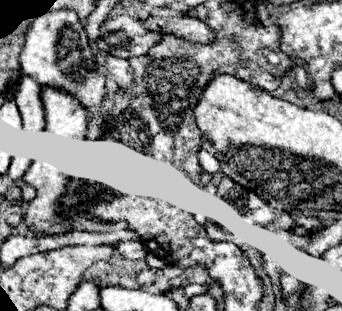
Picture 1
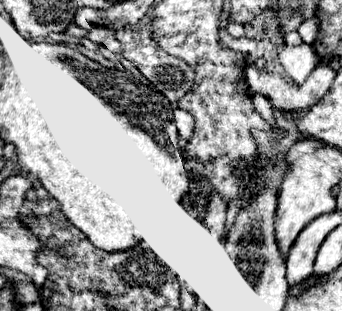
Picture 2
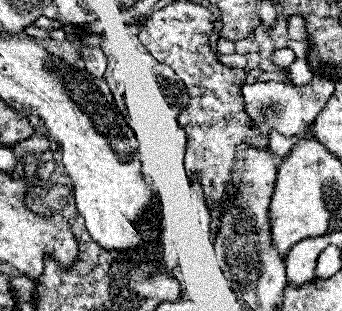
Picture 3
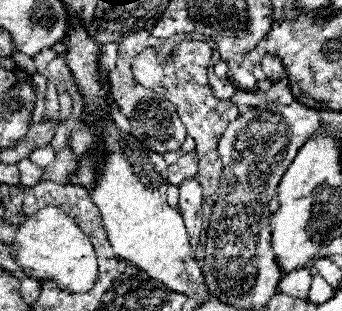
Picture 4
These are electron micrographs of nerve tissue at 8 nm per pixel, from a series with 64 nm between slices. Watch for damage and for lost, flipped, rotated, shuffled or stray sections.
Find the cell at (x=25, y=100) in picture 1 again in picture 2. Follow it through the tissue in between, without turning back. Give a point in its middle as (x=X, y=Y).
(x=301, y=258)

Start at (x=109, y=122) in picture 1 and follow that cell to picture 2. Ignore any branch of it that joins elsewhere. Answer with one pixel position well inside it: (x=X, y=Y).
(x=90, y=285)

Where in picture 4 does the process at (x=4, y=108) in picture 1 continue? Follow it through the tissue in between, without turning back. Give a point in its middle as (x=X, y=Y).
(x=321, y=292)

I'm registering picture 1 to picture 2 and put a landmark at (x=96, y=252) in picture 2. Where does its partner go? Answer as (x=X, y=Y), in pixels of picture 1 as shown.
(x=225, y=66)

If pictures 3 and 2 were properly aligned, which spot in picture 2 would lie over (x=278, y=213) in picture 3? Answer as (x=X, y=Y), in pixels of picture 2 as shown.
(x=290, y=192)

